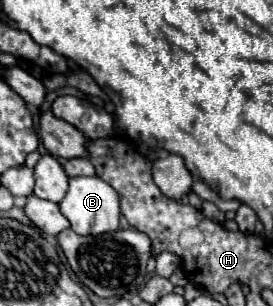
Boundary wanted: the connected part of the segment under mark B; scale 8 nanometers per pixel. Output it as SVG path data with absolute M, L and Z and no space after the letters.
M72 177L66 197L60 201L62 215L70 221L72 231L78 235L102 235L120 229L120 197L114 187L100 177Z

